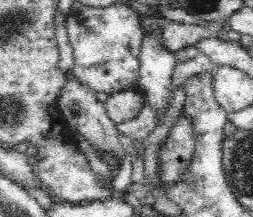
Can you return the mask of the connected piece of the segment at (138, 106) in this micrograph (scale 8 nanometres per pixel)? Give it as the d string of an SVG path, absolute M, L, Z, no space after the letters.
M131 87L111 93L104 102L106 113L118 125L133 120L146 105L145 93L141 87Z

